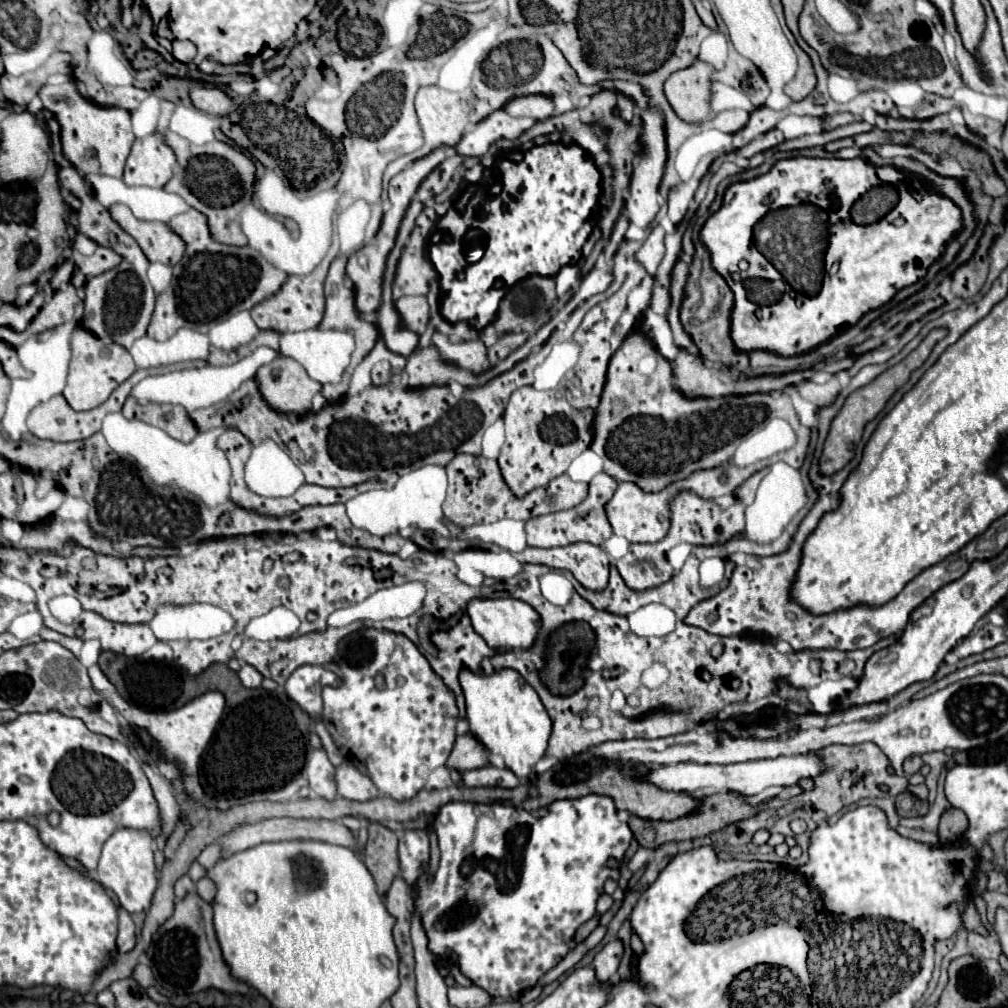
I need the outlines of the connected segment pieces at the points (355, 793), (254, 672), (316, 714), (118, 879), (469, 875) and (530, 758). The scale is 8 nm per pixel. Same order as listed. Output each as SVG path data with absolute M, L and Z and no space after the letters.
M345 760L339 768L337 768L337 790L339 796L349 798L349 800L373 800L375 796L379 796L379 790L375 788L375 784L363 776L349 760Z
M243 664L241 666L239 678L241 678L243 686L247 686L247 688L259 688L261 686L261 680L263 680L261 672L257 668L253 668L251 664Z
M307 664L297 668L289 676L285 684L285 692L311 716L311 720L317 720L323 714L323 700L321 700L323 686L337 686L337 684L339 678L333 672L325 670L323 666Z
M119 828L115 830L107 842L103 844L103 852L97 866L97 880L111 890L119 904L135 914L145 912L151 906L151 898L157 888L157 876L155 876L155 860L153 860L153 838L147 836L147 832L131 830L131 828Z
M583 796L583 798L555 800L547 808L547 814L537 818L529 814L527 810L511 808L505 804L467 804L467 802L449 802L443 808L439 808L435 822L431 826L437 834L439 840L439 850L441 850L441 860L439 860L439 870L435 872L435 878L431 882L423 882L419 888L419 894L415 898L415 908L423 916L423 924L429 936L429 948L433 954L441 958L451 958L459 964L461 972L473 980L475 986L487 990L491 996L499 998L511 998L519 996L523 990L529 990L535 986L535 982L553 966L557 966L569 950L575 946L575 932L577 928L587 922L595 914L595 904L599 894L603 892L603 882L607 878L619 878L617 870L607 868L609 858L621 860L625 850L629 848L629 842L633 840L633 834L627 826L627 822L621 822L617 818L615 804L609 796Z
M461 668L459 682L465 692L471 734L477 736L493 754L499 754L505 760L505 766L521 780L527 780L527 776L537 776L533 766L543 758L551 734L551 718L547 716L537 692L517 670L511 668L501 668L493 674Z

